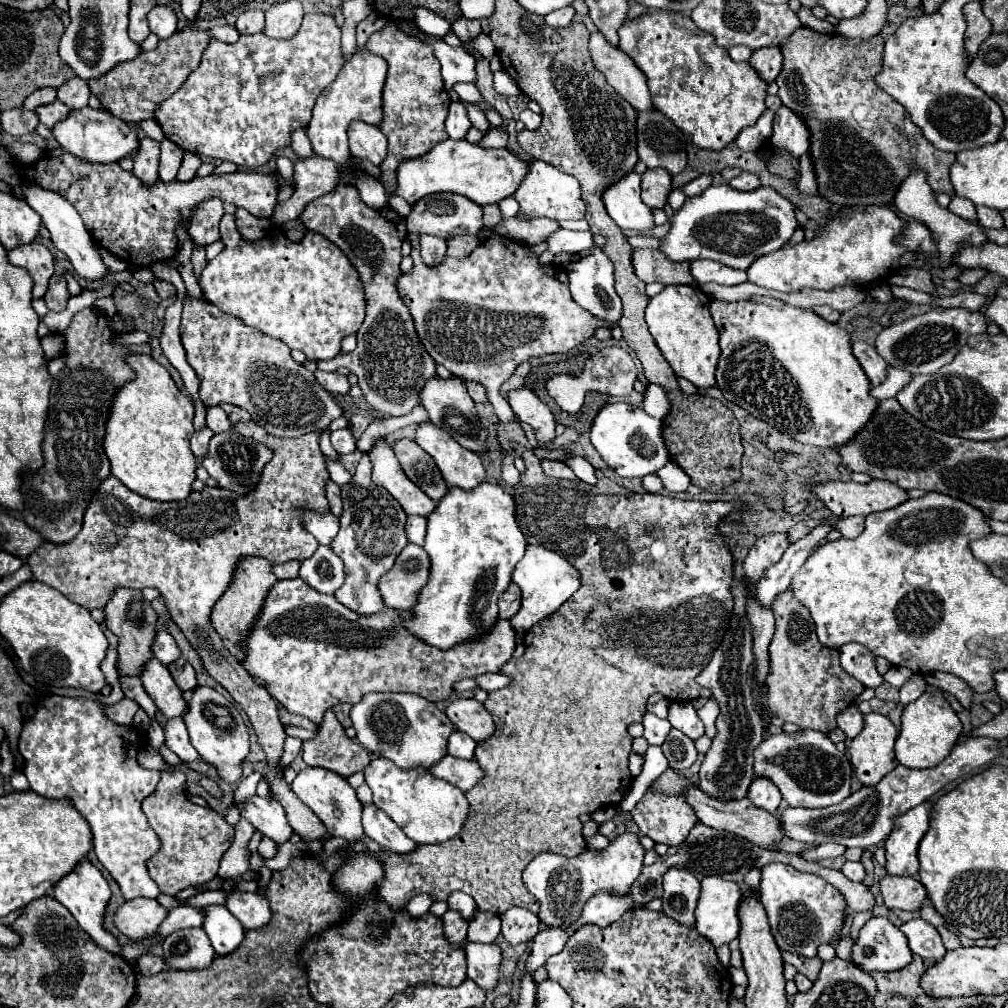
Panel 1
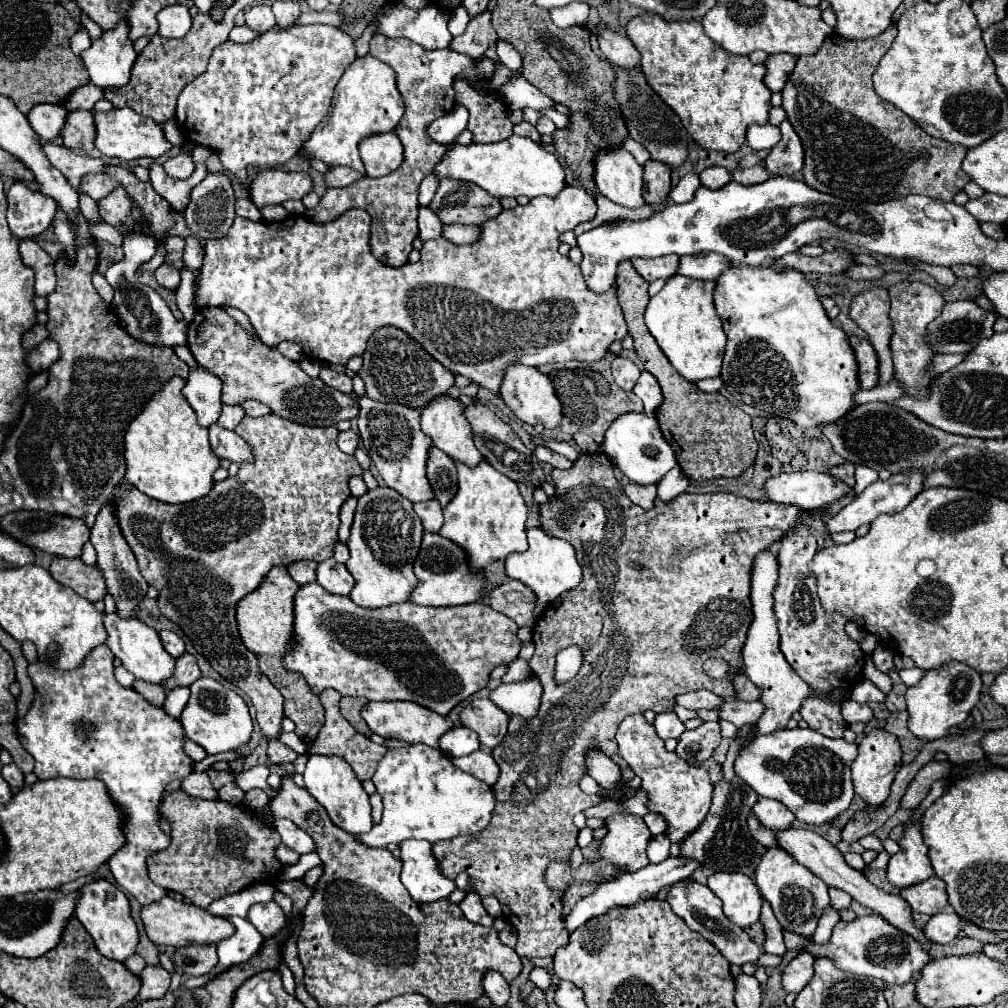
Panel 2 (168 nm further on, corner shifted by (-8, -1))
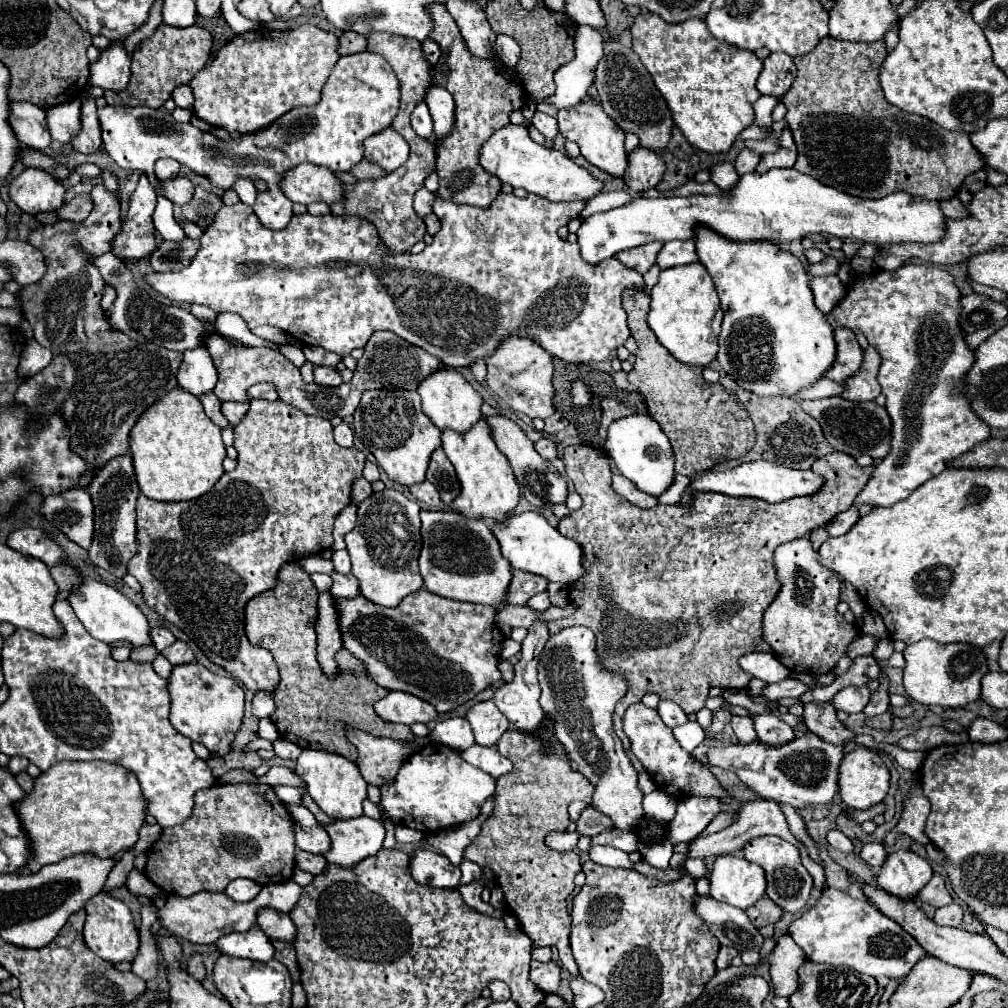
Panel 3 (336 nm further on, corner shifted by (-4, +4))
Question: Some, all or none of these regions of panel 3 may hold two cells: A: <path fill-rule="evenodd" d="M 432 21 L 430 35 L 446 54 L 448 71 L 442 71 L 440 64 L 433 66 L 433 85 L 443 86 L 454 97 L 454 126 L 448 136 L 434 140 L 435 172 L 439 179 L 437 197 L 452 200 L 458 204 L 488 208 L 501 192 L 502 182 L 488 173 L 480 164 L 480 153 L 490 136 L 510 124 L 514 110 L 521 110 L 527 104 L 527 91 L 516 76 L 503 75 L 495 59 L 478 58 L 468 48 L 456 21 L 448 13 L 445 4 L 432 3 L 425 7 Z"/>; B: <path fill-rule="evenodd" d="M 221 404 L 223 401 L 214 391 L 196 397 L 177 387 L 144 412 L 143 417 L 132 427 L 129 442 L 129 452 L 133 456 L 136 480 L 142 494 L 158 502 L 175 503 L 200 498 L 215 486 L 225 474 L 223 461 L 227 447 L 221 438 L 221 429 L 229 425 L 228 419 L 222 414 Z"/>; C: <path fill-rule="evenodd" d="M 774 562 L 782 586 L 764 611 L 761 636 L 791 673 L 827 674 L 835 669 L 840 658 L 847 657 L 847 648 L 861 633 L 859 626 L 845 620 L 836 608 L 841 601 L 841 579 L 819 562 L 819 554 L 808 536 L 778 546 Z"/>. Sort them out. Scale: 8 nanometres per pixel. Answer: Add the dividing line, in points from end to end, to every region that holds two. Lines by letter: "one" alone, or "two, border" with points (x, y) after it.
A: one
B: two, border (199, 397), (200, 404), (205, 413), (221, 428)
C: one

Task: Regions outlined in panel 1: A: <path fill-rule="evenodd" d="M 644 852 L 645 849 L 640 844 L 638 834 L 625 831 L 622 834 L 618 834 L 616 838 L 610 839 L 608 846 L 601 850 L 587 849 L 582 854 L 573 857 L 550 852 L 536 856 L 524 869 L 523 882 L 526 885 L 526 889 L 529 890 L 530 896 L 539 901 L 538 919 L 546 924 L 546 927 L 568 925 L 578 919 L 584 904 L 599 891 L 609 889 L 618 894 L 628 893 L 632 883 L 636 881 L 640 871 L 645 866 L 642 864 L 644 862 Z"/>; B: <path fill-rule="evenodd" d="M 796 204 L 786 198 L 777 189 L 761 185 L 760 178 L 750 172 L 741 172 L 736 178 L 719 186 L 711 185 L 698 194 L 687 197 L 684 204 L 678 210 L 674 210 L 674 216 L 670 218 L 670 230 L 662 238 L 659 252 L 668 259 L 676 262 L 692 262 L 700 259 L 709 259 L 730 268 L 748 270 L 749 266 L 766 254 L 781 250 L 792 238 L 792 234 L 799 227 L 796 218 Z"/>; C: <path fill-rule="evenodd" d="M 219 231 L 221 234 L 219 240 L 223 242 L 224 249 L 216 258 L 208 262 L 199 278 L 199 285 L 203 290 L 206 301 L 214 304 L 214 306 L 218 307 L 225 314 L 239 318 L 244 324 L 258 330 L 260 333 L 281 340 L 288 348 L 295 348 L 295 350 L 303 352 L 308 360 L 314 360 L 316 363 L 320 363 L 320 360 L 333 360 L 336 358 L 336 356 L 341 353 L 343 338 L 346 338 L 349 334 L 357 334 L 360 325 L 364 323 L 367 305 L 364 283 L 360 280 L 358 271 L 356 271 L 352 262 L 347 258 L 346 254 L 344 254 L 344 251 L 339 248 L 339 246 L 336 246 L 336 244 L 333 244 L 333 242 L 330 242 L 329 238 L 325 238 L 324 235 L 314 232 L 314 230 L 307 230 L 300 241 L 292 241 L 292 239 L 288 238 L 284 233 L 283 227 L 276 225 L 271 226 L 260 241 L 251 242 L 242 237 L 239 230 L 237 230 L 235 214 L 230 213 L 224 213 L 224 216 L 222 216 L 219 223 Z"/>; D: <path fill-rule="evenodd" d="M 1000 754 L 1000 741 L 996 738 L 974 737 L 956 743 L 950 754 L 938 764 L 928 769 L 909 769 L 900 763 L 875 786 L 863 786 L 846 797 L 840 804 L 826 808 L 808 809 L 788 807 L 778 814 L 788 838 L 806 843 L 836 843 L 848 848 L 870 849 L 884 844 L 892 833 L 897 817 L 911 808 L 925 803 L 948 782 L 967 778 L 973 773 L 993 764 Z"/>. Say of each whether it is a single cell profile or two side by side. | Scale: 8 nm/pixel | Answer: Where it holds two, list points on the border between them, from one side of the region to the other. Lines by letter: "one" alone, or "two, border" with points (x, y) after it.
A: one
B: two, border (726, 183), (740, 190), (754, 189), (761, 185)
C: one
D: one

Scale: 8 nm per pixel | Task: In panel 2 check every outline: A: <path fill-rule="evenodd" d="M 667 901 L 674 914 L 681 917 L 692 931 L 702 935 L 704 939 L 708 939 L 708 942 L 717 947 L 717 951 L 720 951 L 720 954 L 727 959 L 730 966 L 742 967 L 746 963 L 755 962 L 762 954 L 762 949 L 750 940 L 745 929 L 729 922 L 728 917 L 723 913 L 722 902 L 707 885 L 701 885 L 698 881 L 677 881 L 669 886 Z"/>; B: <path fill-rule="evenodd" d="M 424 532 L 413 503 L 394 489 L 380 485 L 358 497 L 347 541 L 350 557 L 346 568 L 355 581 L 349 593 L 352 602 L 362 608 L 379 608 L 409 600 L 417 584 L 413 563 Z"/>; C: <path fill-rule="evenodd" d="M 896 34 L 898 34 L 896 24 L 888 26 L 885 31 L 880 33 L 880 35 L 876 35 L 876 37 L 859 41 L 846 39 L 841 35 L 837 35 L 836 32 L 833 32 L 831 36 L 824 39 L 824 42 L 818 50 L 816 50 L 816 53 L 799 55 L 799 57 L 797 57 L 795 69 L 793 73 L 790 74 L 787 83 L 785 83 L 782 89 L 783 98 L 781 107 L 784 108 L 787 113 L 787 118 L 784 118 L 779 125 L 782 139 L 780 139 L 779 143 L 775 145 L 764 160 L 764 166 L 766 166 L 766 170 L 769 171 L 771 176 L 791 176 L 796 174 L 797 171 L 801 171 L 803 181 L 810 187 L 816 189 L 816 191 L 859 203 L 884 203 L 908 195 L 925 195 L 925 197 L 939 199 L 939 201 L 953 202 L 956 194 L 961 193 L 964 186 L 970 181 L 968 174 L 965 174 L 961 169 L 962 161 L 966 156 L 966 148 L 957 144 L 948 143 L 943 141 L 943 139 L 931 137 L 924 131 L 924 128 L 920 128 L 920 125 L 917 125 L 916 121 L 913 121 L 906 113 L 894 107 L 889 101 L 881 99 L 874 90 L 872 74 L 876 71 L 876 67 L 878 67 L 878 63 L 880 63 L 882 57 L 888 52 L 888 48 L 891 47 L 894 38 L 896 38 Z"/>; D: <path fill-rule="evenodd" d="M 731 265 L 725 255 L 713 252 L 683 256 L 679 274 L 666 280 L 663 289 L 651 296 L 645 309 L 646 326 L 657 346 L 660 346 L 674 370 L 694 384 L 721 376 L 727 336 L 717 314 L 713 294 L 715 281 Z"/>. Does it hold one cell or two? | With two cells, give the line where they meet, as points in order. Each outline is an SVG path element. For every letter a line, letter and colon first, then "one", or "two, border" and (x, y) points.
A: one
B: one
C: two, border (786, 118), (791, 122), (804, 151), (804, 162), (801, 170)
D: two, border (678, 274), (696, 278), (714, 282)

